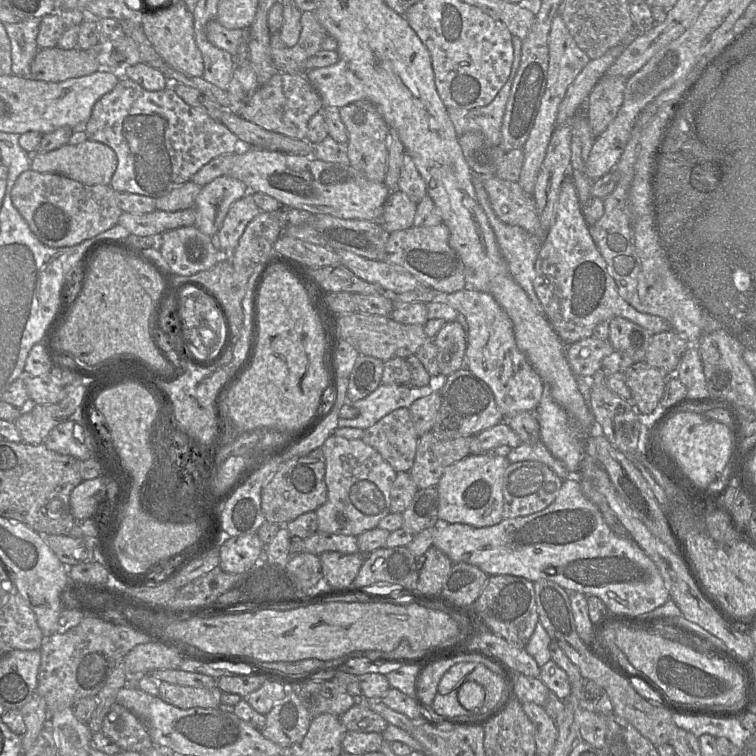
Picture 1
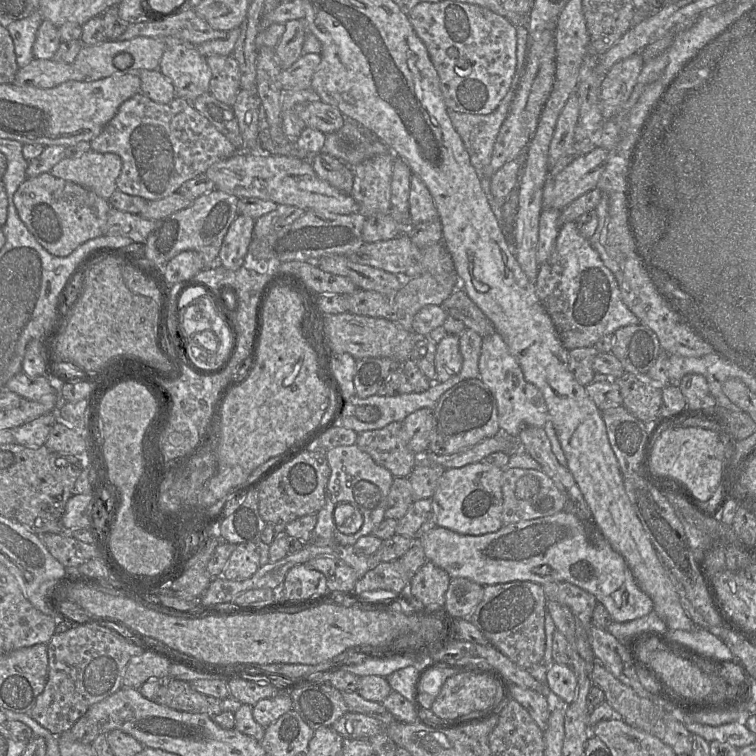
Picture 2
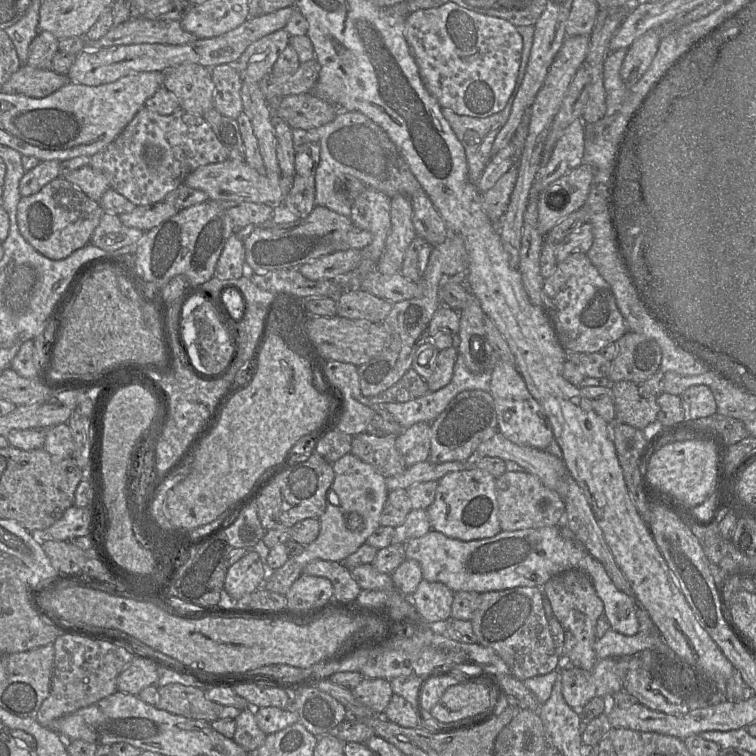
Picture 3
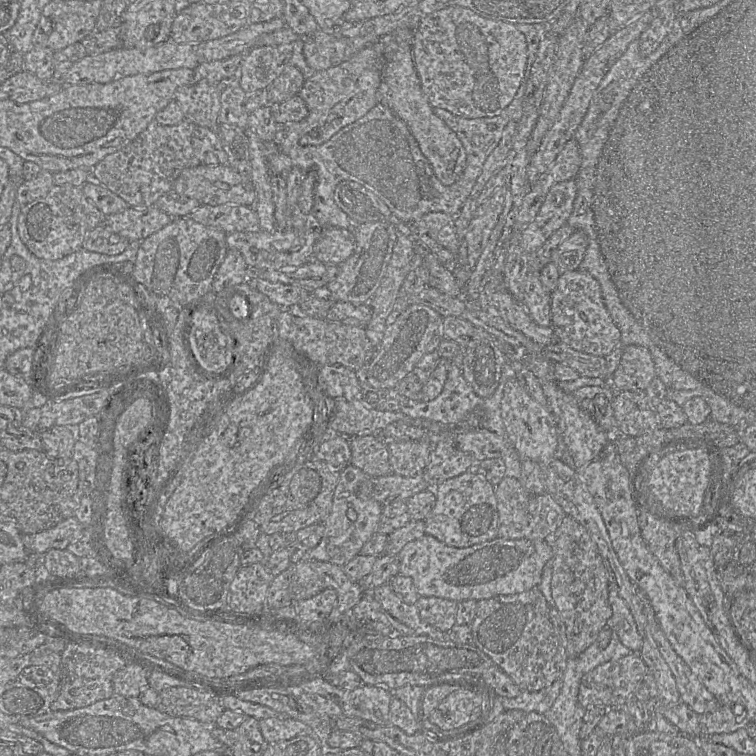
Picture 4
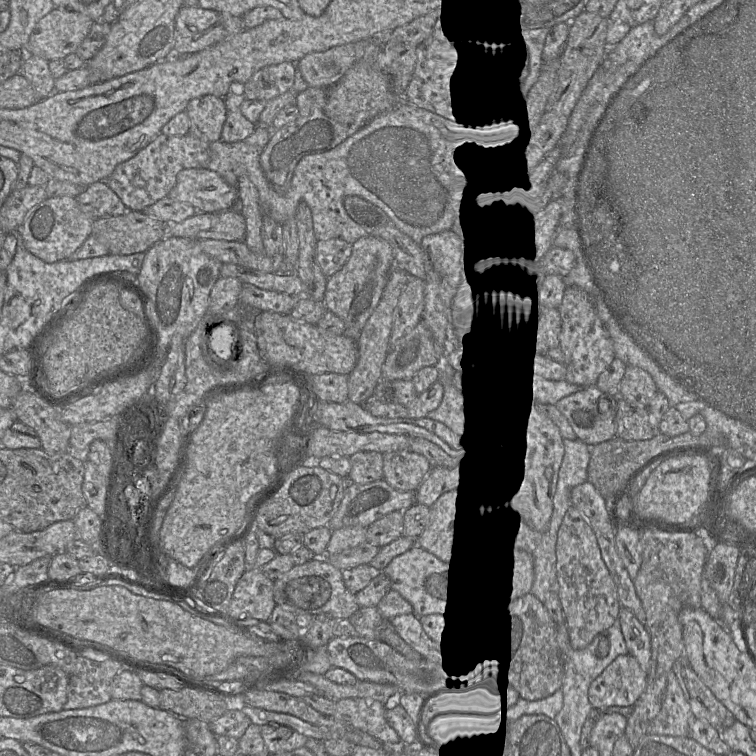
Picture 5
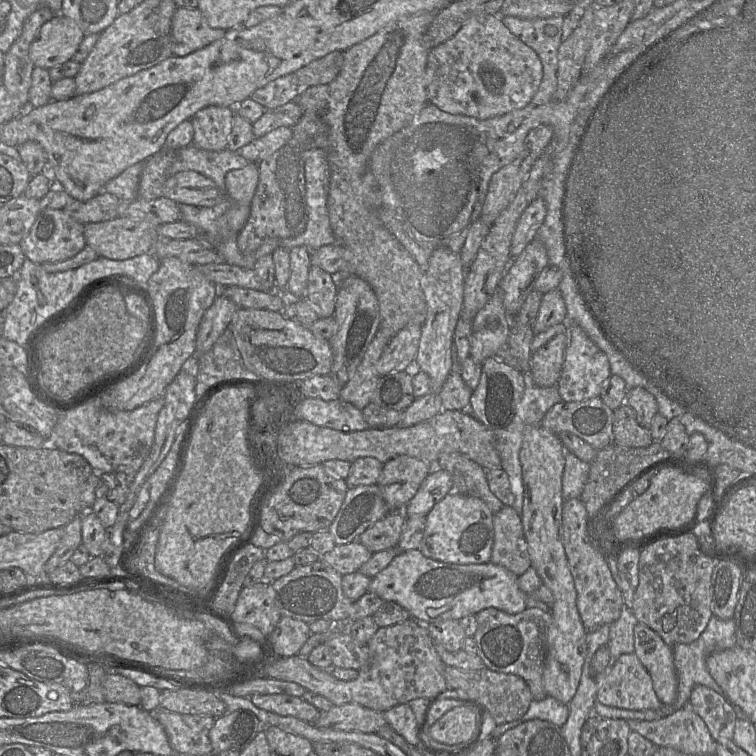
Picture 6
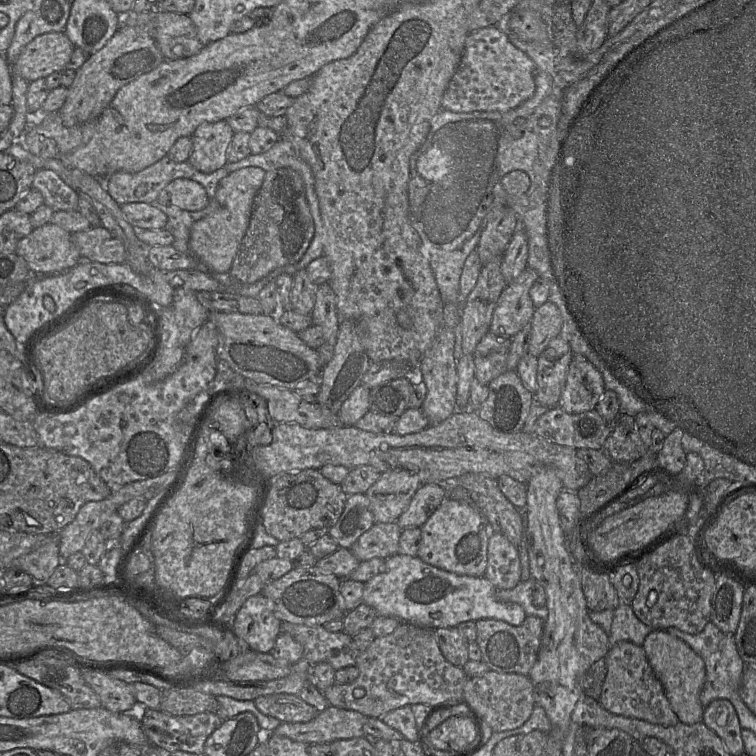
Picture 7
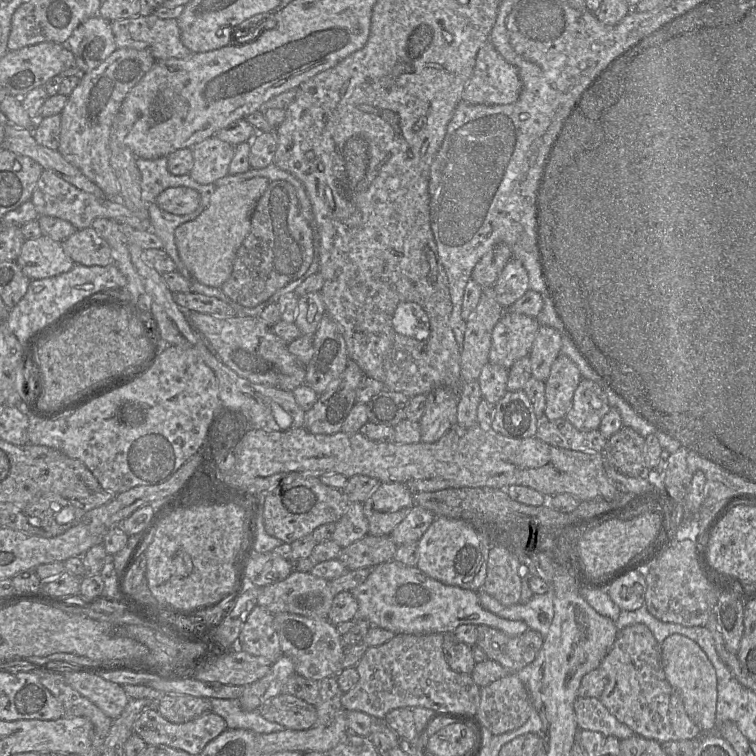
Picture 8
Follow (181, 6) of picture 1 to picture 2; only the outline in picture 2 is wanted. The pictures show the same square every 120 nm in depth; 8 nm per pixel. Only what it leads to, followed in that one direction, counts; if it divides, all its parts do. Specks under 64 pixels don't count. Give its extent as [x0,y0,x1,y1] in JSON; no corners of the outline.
[159,37,211,102]

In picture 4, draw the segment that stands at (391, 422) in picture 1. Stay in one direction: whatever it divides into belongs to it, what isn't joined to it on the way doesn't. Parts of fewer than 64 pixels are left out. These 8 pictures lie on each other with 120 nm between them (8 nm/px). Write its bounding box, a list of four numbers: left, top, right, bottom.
[347,434,393,477]

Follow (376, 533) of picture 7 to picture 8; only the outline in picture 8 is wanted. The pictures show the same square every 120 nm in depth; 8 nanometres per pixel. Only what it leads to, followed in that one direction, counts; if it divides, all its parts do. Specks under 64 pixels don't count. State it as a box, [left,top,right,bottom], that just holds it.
[338,534,397,570]

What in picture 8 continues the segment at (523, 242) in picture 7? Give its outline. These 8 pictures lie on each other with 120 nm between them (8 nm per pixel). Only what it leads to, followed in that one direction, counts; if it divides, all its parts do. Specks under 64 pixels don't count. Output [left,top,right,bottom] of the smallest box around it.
[493,257,529,310]

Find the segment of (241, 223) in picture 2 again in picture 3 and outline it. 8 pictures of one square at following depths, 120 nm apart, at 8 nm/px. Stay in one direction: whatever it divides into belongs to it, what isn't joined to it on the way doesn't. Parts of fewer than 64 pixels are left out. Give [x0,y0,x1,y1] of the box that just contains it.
[215,232,246,279]

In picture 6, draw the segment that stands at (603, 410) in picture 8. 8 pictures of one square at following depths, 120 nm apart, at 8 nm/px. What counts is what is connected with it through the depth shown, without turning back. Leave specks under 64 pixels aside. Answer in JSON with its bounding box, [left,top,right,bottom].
[557,325,611,402]

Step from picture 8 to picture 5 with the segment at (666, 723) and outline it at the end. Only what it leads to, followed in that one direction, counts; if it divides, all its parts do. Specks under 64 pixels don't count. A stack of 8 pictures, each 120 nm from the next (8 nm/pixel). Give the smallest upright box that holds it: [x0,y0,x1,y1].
[588,655,647,709]

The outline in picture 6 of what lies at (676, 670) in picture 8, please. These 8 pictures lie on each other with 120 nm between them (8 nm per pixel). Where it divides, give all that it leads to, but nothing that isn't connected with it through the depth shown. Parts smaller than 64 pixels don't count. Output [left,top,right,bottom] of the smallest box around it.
[634,622,678,705]

